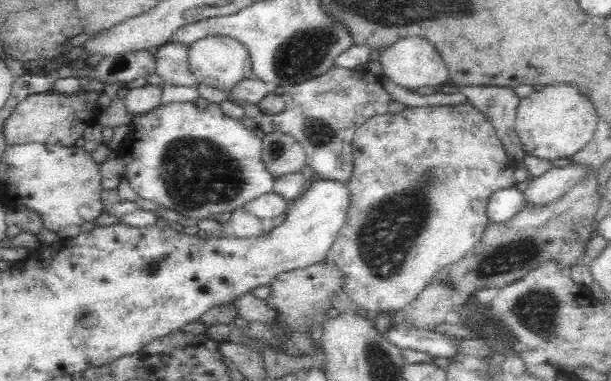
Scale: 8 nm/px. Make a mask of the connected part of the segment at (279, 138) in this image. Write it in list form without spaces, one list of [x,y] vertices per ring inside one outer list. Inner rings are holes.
[[[284,133],[265,134],[263,138],[263,164],[275,178],[287,173],[300,172],[306,164],[301,145]]]

